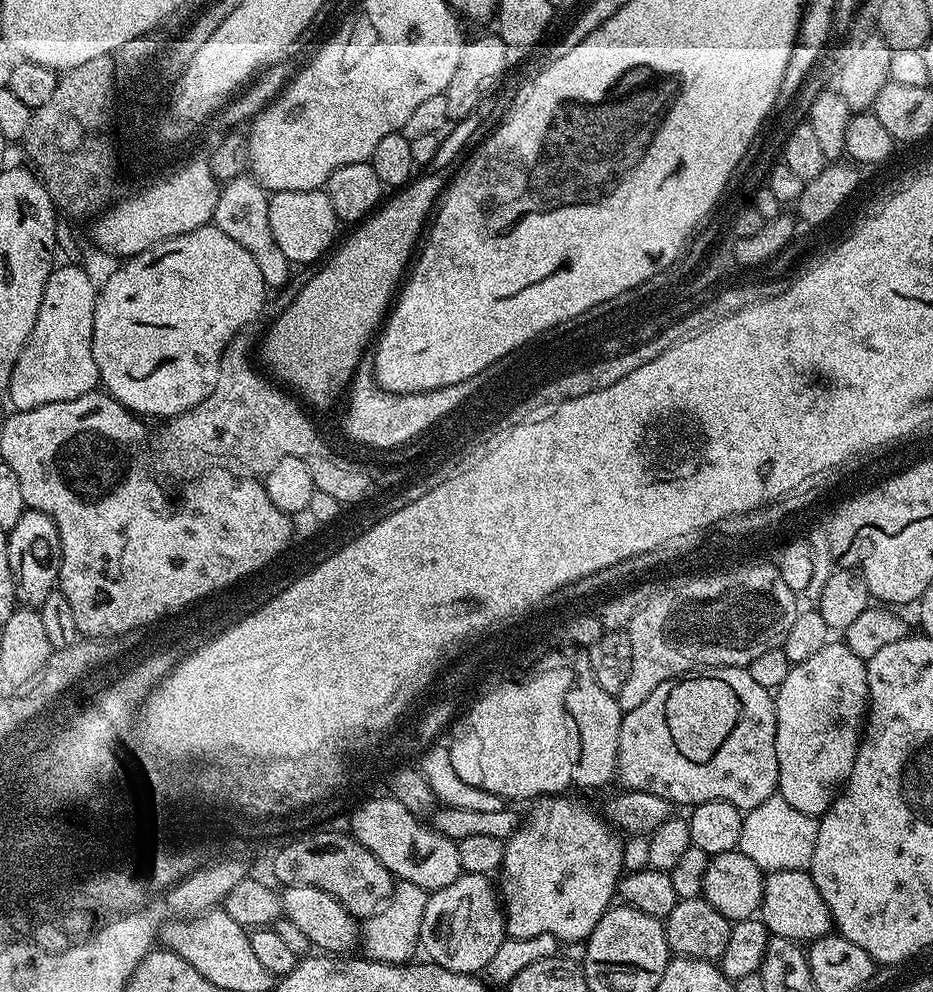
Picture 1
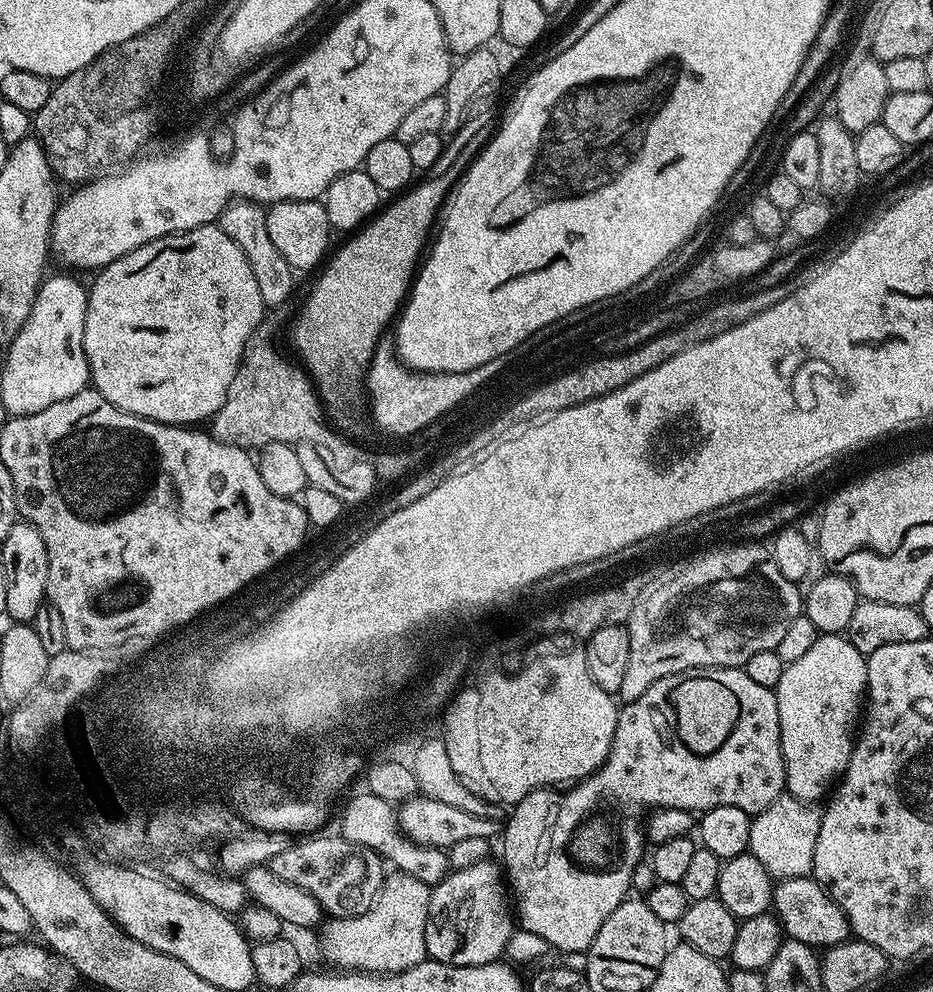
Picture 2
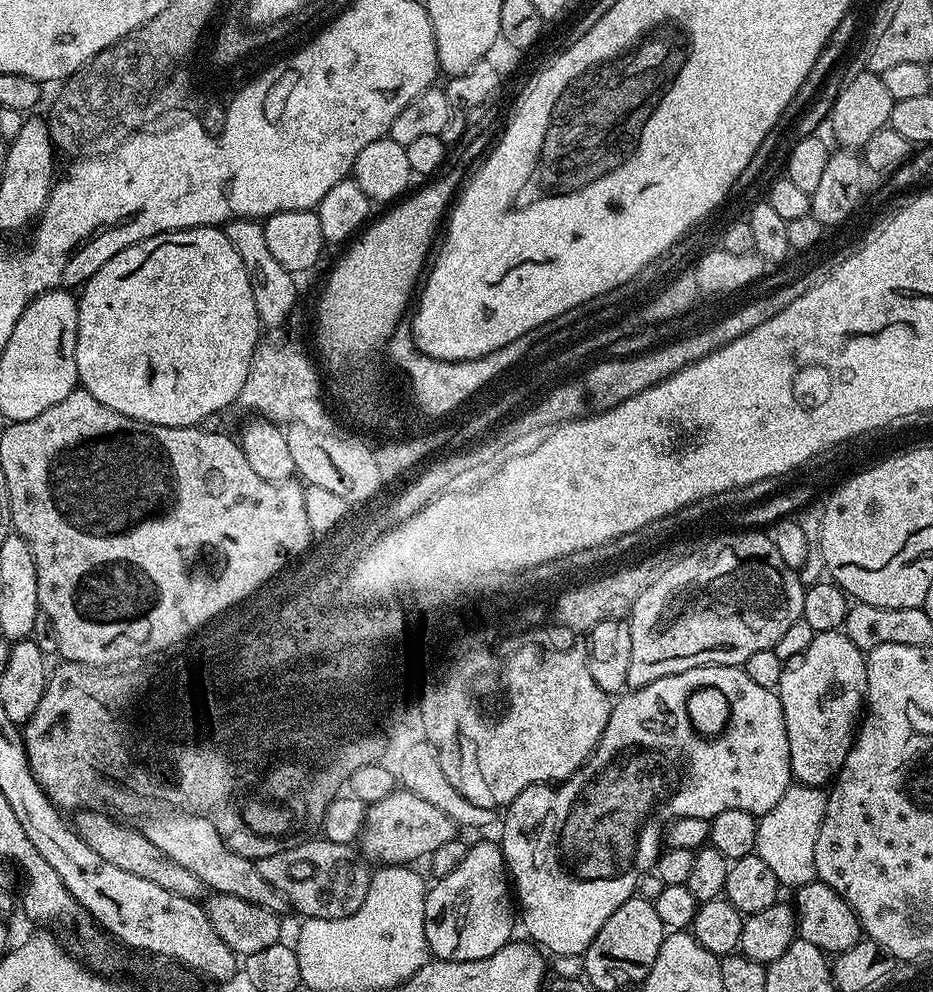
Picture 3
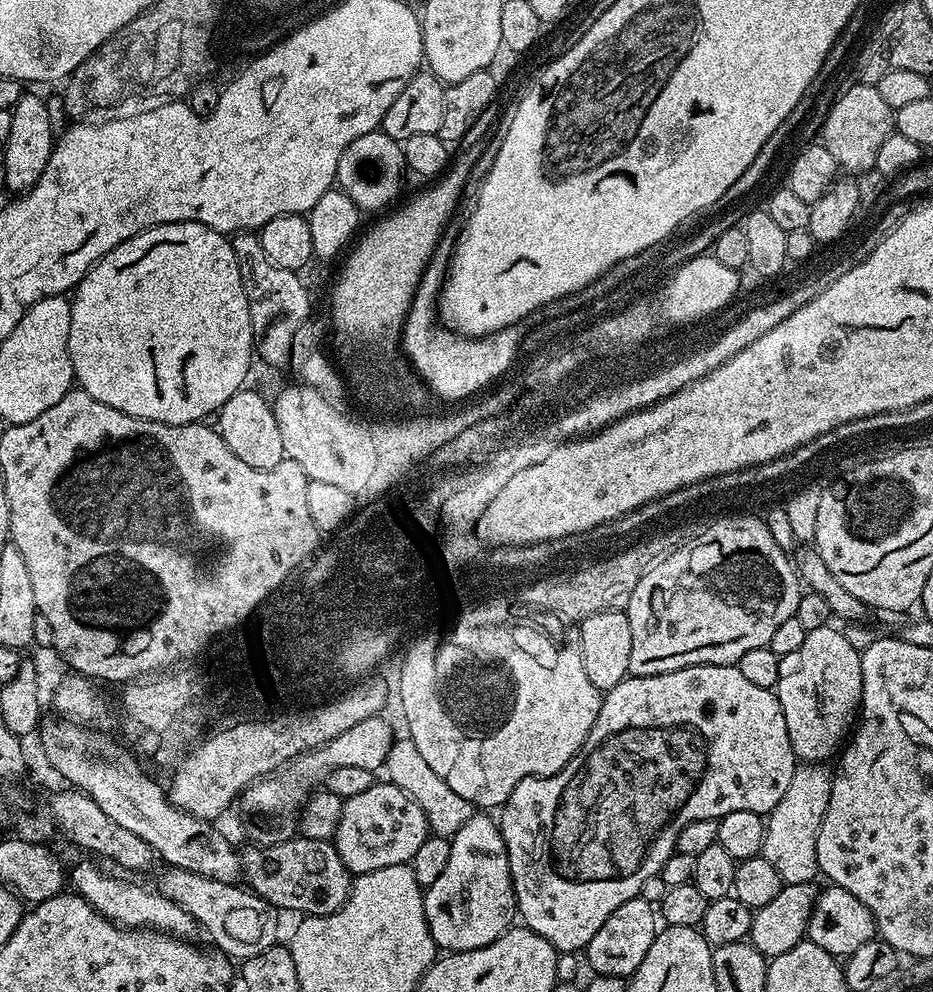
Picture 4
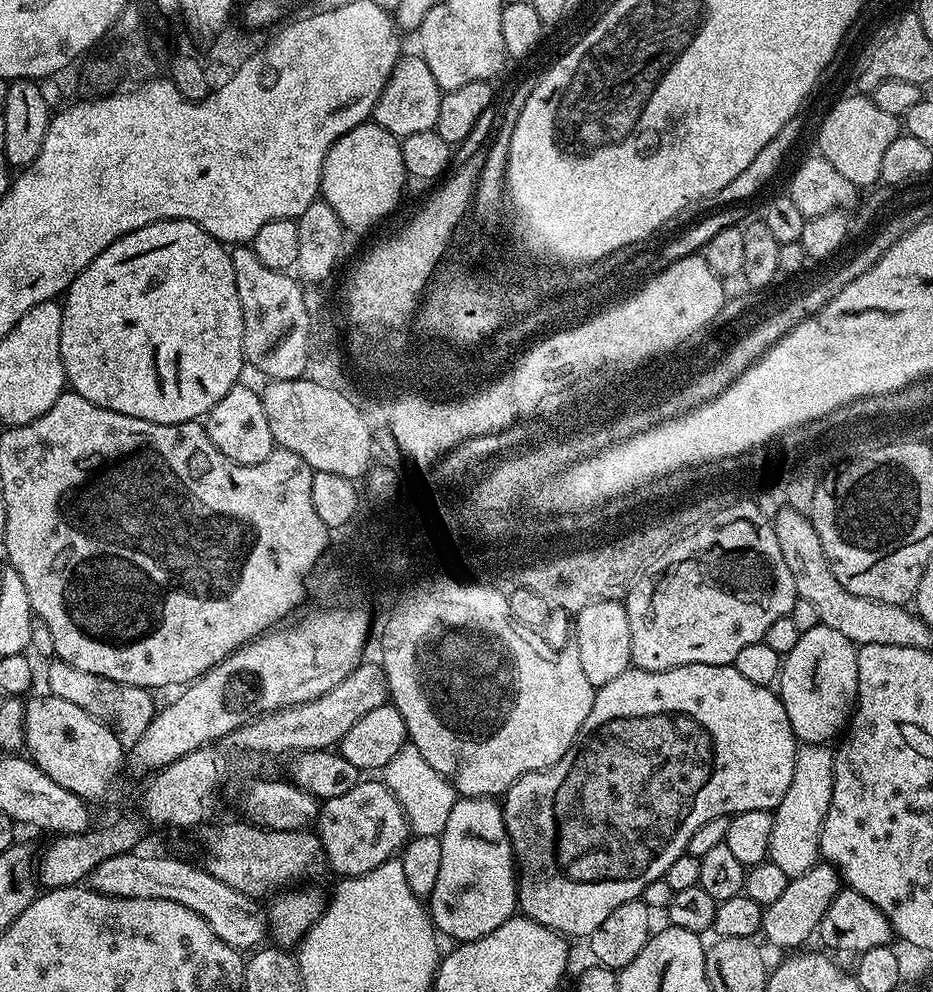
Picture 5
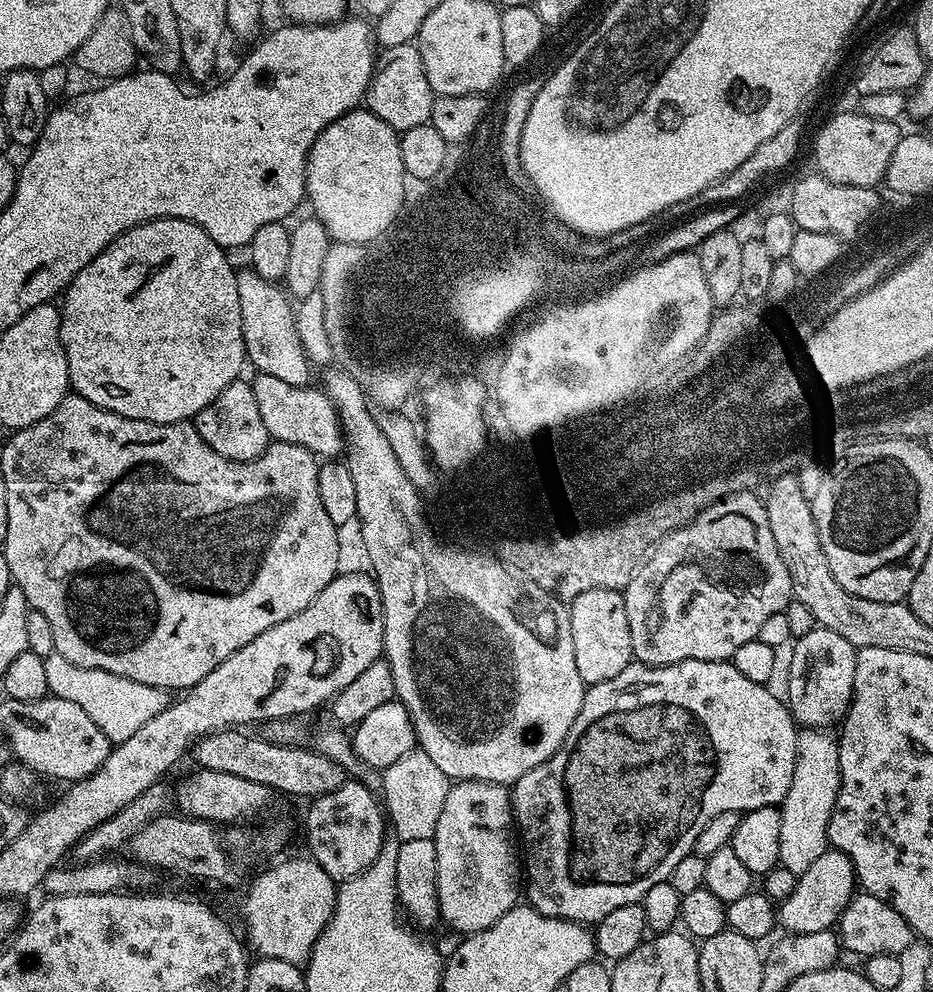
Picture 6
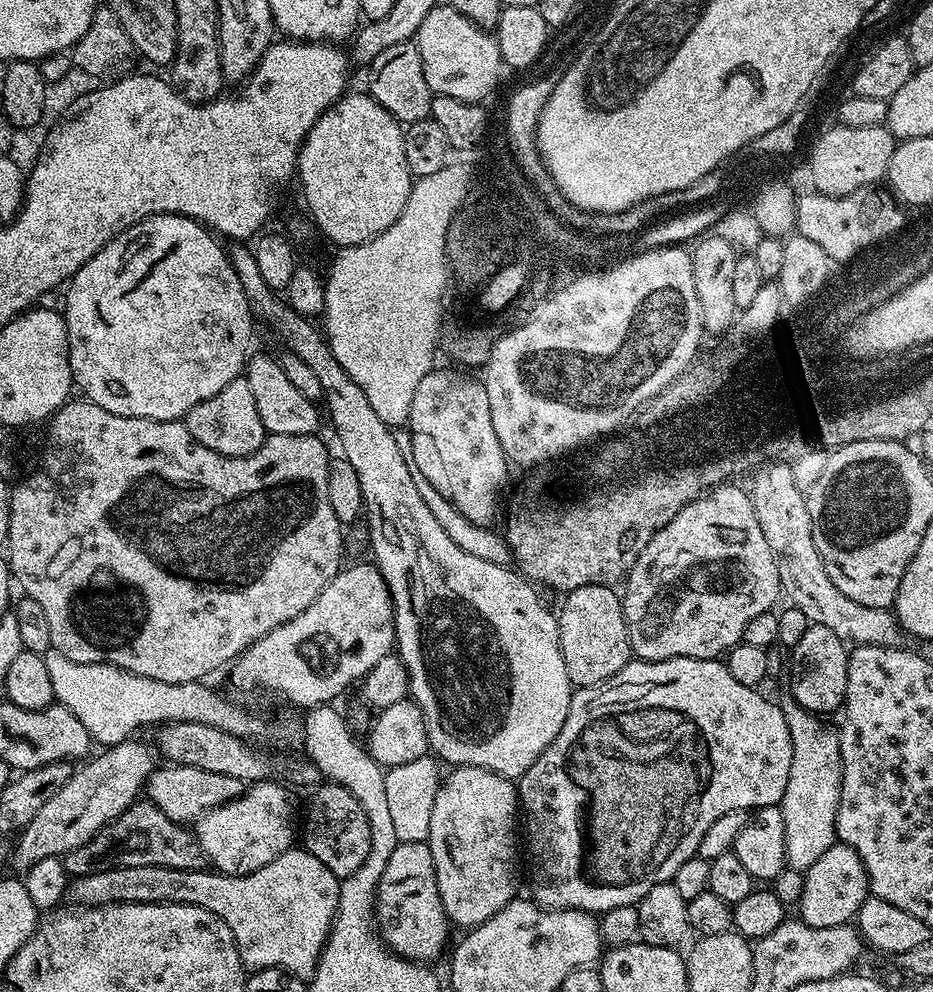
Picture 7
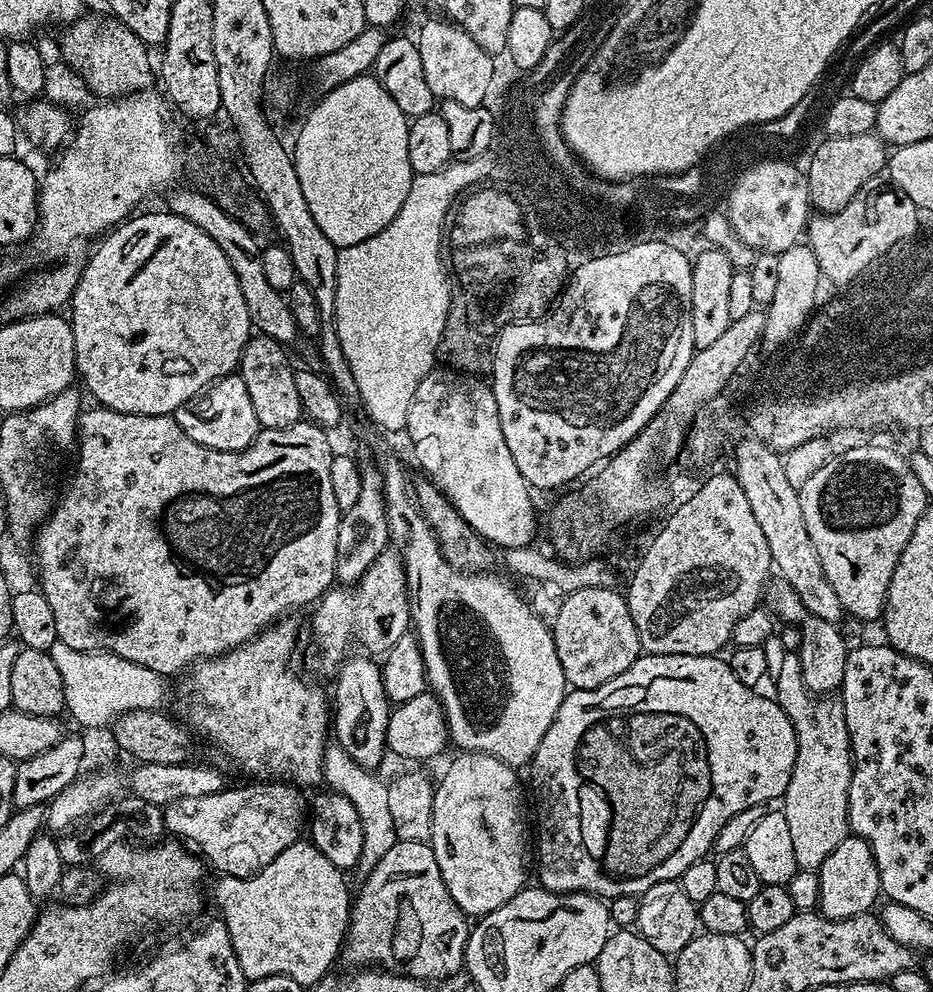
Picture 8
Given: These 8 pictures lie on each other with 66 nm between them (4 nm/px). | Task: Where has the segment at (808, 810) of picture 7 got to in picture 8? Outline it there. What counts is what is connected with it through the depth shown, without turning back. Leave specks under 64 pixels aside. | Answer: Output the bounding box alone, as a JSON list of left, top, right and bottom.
[774,652,852,872]

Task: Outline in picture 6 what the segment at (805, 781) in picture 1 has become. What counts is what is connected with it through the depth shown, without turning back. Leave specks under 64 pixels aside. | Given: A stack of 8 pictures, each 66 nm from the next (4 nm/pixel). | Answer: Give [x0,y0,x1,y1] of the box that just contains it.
[786,628,857,730]

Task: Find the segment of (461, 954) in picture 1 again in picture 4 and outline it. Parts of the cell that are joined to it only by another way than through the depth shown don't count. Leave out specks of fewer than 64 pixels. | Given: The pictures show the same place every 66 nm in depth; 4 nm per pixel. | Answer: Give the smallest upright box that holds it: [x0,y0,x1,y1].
[424,814,517,952]

